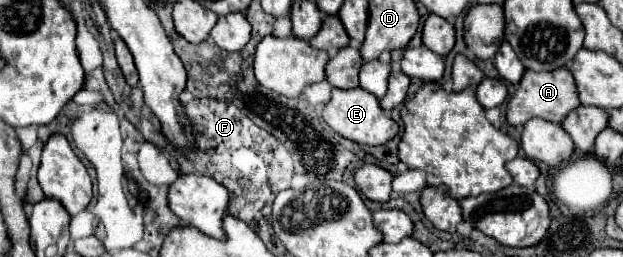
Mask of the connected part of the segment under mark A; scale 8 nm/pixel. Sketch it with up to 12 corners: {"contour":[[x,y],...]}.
{"contour":[[567,68],[527,70],[507,122],[561,122],[579,106]]}

